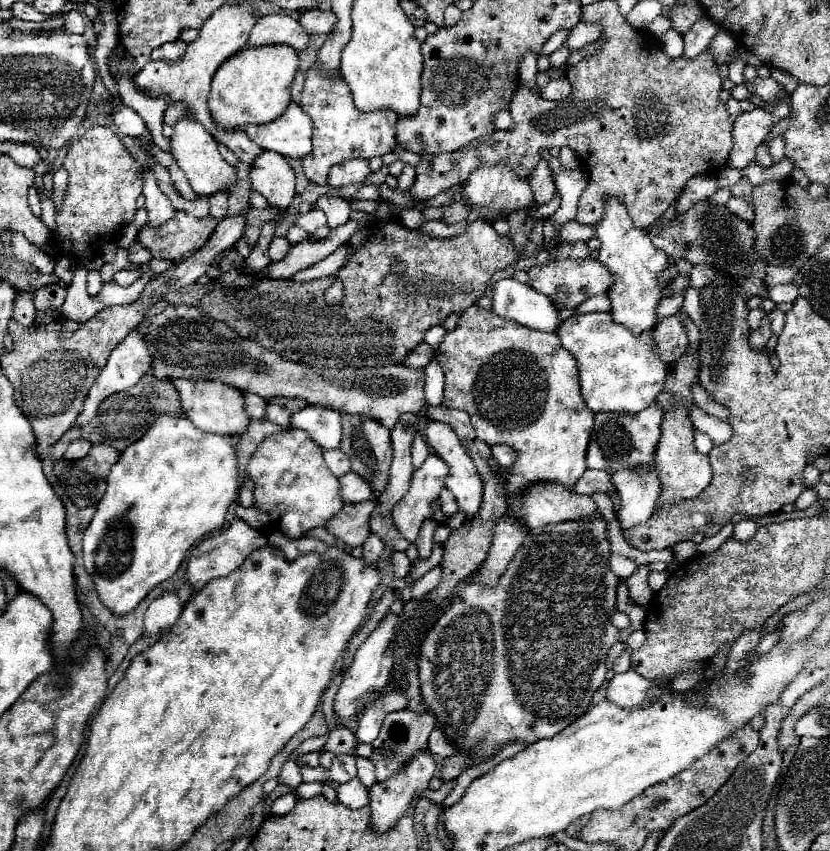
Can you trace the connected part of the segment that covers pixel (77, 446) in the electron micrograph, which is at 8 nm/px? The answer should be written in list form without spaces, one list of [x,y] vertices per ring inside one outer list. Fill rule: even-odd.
[[[79,438],[79,440],[73,440],[73,442],[67,446],[63,458],[65,458],[65,460],[79,460],[79,458],[87,456],[89,450],[91,450],[91,442],[87,442],[85,438]]]

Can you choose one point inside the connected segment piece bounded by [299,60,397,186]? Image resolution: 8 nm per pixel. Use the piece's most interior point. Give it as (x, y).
(339, 131)

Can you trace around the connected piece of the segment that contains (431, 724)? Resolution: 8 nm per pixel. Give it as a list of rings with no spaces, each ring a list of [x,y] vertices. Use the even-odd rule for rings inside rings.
[[[399,710],[399,712],[387,714],[379,736],[371,744],[373,754],[369,760],[375,764],[377,782],[385,782],[387,778],[399,774],[399,770],[403,770],[417,752],[423,752],[427,748],[427,738],[433,728],[435,728],[435,716],[431,716],[429,712],[417,714],[411,710]]]

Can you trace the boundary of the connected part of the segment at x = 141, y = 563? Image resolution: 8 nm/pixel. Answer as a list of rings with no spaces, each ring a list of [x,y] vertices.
[[[159,414],[149,430],[121,452],[119,462],[107,476],[107,492],[99,500],[95,516],[83,534],[83,564],[93,576],[97,594],[115,614],[131,612],[147,592],[173,576],[189,548],[203,536],[221,530],[231,502],[237,498],[241,480],[235,454],[235,436],[205,434],[191,426],[187,416]]]

